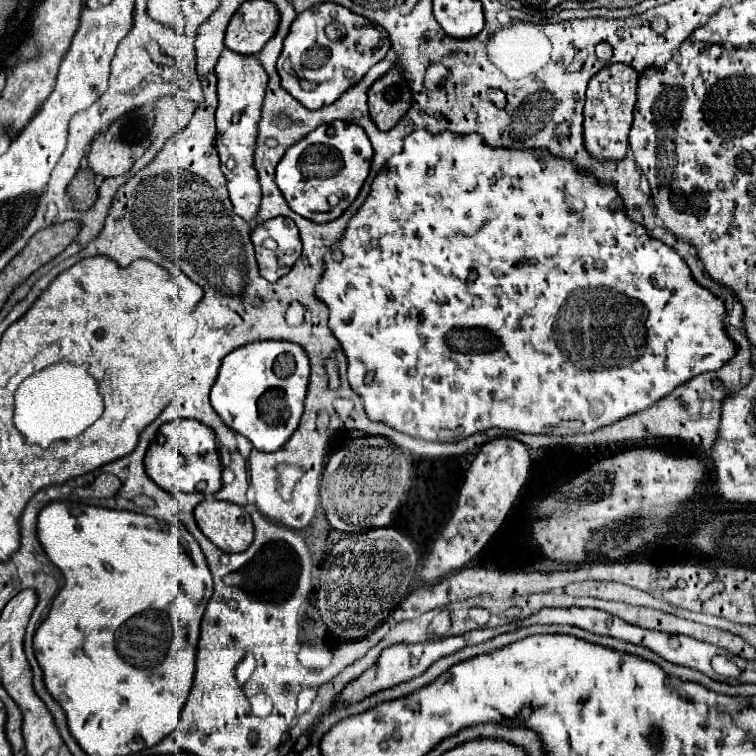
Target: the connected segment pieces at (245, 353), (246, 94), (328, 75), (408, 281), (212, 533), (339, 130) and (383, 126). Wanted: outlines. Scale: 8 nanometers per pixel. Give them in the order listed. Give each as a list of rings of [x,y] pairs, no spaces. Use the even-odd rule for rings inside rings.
[[[288,341],[248,343],[224,357],[224,361],[220,365],[220,373],[216,377],[216,383],[212,385],[212,391],[210,391],[210,403],[216,409],[216,413],[222,417],[222,421],[232,431],[236,431],[236,433],[244,435],[248,441],[252,441],[252,445],[258,451],[278,451],[290,439],[290,435],[296,431],[296,427],[300,423],[300,417],[304,411],[304,397],[306,397],[306,389],[308,389],[308,375],[310,375],[310,363],[304,357],[304,349],[298,347],[296,343],[288,343]],[[280,353],[290,353],[296,361],[296,371],[286,379],[276,377],[272,371],[274,359]]]
[[[224,47],[216,63],[216,79],[218,79],[216,149],[220,155],[222,173],[226,177],[226,189],[234,205],[234,213],[240,215],[244,221],[254,223],[260,207],[260,197],[262,197],[258,173],[254,169],[254,149],[256,149],[258,121],[260,121],[260,109],[264,101],[268,75],[258,57],[242,55]]]
[[[318,3],[294,19],[278,59],[278,73],[282,87],[296,101],[306,109],[320,109],[322,105],[332,105],[346,89],[358,83],[372,65],[386,57],[388,51],[390,39],[384,27],[348,11],[342,5]],[[332,21],[338,21],[344,27],[344,35],[336,41],[330,41],[324,33],[324,27]]]
[[[418,129],[414,133],[410,133],[404,139],[404,149],[400,155],[394,155],[390,161],[384,163],[384,167],[380,169],[380,173],[376,175],[374,183],[372,183],[372,191],[366,197],[366,201],[362,203],[362,207],[356,211],[356,215],[348,221],[348,227],[342,235],[340,241],[336,241],[332,245],[330,255],[324,257],[324,273],[320,277],[320,283],[316,285],[316,297],[326,303],[330,315],[328,315],[328,327],[332,331],[332,335],[336,337],[336,341],[340,343],[340,349],[344,351],[346,359],[348,359],[348,373],[346,379],[350,383],[350,387],[362,397],[364,403],[364,411],[368,415],[370,421],[380,421],[386,423],[388,427],[412,435],[416,439],[424,439],[424,441],[444,441],[444,443],[454,443],[454,441],[462,441],[474,433],[482,433],[486,429],[498,427],[498,429],[506,429],[506,431],[520,431],[520,433],[532,433],[532,435],[578,435],[578,433],[592,433],[604,425],[612,425],[628,415],[634,415],[638,411],[648,409],[650,405],[654,405],[656,401],[660,401],[662,397],[666,397],[668,393],[672,393],[678,385],[686,383],[688,379],[706,373],[706,371],[718,371],[722,365],[726,365],[734,355],[738,345],[730,339],[730,335],[726,333],[726,307],[724,307],[724,299],[716,297],[712,291],[708,291],[706,287],[698,285],[692,275],[690,275],[690,267],[684,263],[684,259],[672,251],[670,245],[654,239],[648,235],[648,231],[628,219],[626,215],[626,207],[622,203],[622,197],[618,195],[616,187],[600,183],[592,173],[588,171],[580,171],[580,167],[576,167],[572,163],[572,159],[566,157],[558,157],[552,155],[548,149],[528,149],[528,151],[520,151],[520,149],[506,149],[506,147],[490,147],[484,143],[484,137],[480,137],[478,133],[470,133],[470,135],[456,135],[452,131],[442,131],[438,135],[426,131],[426,129]]]
[[[204,499],[194,509],[194,517],[200,531],[226,553],[242,553],[254,541],[252,519],[240,505]]]
[[[332,121],[320,125],[286,151],[276,167],[274,183],[294,213],[314,223],[328,223],[338,219],[352,205],[370,173],[370,161],[372,145],[364,129],[346,121]],[[330,195],[338,195],[340,203],[336,207],[328,205],[326,199]]]
[[[392,67],[382,79],[374,81],[368,91],[370,119],[380,131],[390,131],[404,117],[410,103],[412,95],[398,67]]]

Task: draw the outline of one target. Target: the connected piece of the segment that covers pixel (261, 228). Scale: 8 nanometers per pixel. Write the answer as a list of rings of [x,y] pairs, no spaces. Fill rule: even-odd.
[[[276,217],[276,219],[270,219],[258,225],[250,233],[250,239],[256,249],[256,261],[260,267],[260,275],[270,283],[286,275],[302,253],[302,241],[298,235],[298,227],[288,217]],[[268,239],[272,239],[276,247],[268,247],[266,245]]]

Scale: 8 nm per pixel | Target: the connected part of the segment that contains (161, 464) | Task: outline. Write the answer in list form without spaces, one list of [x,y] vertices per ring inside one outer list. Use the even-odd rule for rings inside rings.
[[[194,419],[164,423],[148,447],[144,465],[146,465],[146,473],[150,467],[148,475],[152,477],[152,481],[170,493],[214,495],[222,487],[222,479],[220,479],[222,463],[216,449],[214,431]],[[180,455],[186,459],[184,463],[180,463]]]

